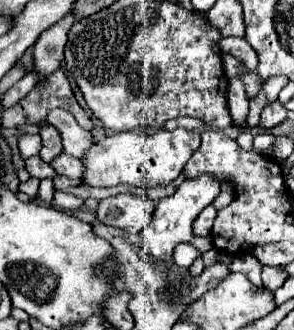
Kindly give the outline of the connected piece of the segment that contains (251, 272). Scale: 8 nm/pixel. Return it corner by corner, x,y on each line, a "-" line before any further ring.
241,253
237,254
230,264
230,271
245,274
254,285
263,288
261,280
261,270
263,266
264,265
250,253

